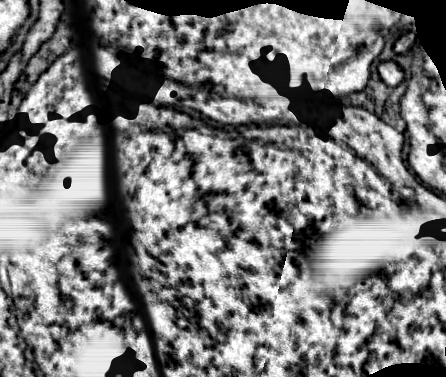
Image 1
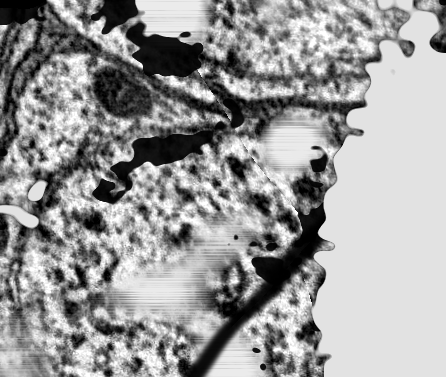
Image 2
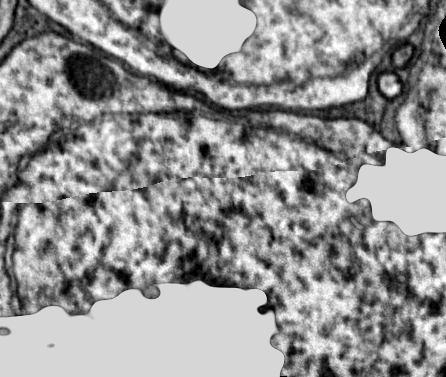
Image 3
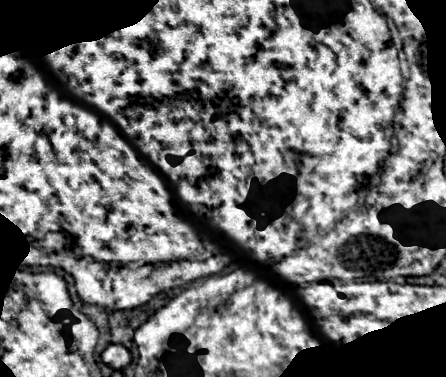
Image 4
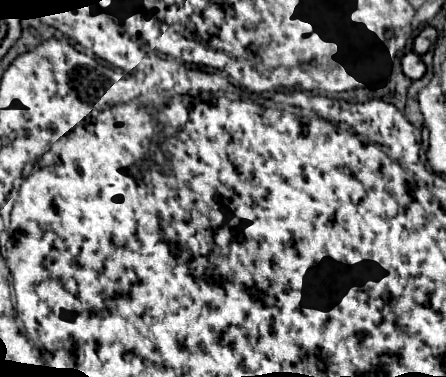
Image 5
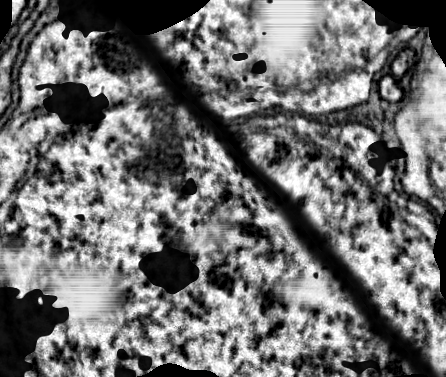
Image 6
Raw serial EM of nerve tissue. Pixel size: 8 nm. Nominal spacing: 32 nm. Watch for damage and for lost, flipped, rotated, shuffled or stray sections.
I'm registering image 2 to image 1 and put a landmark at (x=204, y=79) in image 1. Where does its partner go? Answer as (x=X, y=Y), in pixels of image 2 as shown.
(x=229, y=57)

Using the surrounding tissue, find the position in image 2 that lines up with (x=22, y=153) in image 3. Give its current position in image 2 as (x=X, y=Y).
(x=52, y=168)

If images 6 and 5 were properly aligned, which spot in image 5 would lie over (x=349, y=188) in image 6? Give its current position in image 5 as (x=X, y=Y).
(x=376, y=160)

